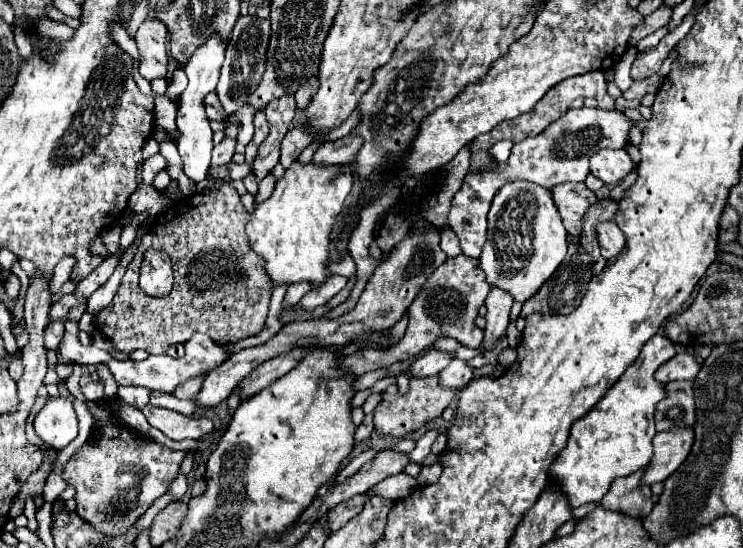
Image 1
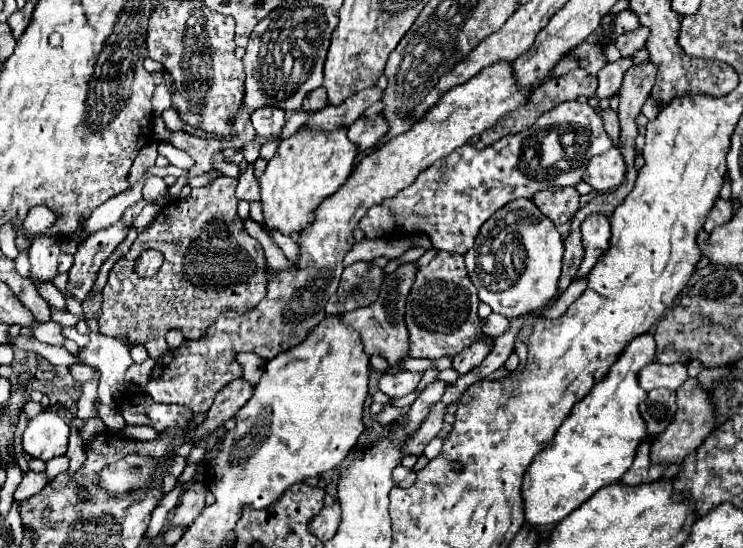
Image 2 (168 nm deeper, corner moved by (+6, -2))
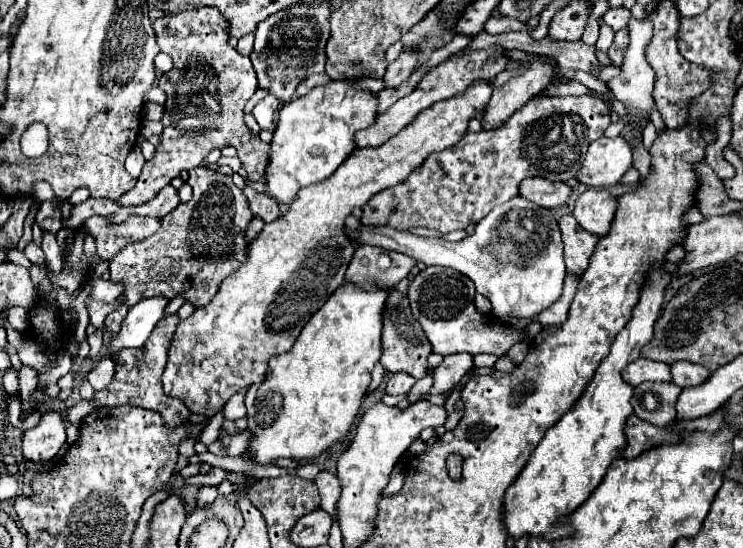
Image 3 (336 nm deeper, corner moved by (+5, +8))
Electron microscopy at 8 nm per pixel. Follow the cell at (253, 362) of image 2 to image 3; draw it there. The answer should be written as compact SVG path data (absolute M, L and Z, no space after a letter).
M244 387L244 389L240 389L236 395L232 395L230 397L230 401L224 405L224 417L226 419L230 419L230 421L236 421L236 419L242 419L242 417L246 417L246 407L244 407L244 393L246 393L248 389Z

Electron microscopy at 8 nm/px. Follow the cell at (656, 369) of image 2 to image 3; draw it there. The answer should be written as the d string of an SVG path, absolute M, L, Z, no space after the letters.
M636 359L632 361L624 371L622 371L622 379L636 387L644 381L670 381L670 367L662 365L658 361L650 361L650 359Z

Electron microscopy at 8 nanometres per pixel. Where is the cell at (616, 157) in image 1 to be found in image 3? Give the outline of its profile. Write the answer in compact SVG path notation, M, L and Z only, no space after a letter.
M622 137L596 139L584 157L576 179L588 187L612 187L632 167L632 151Z

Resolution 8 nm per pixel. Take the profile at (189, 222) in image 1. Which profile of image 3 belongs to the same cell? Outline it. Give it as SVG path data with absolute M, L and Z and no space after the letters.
M208 167L192 169L188 183L194 189L192 199L180 203L174 213L168 213L158 233L146 241L128 243L110 261L110 279L126 283L128 297L126 305L106 317L104 325L110 333L120 331L130 305L136 305L144 297L154 297L158 293L168 297L184 295L186 301L196 307L208 305L220 281L246 261L248 245L244 241L244 231L252 221L252 213L242 189L232 183L230 175L220 175Z

